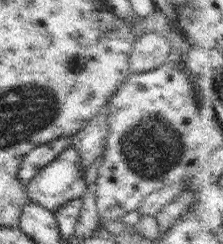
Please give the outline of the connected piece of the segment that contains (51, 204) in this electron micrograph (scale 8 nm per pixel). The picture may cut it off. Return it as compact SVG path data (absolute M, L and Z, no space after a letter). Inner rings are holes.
M73 146L62 150L27 184L30 200L54 212L65 202L82 197L87 188L83 176L86 168L78 167L78 162L80 155Z

